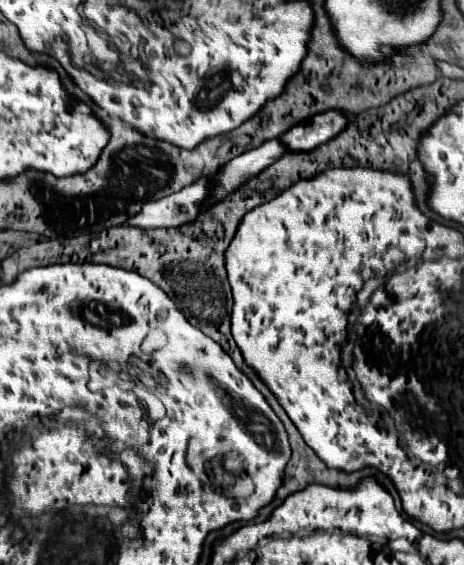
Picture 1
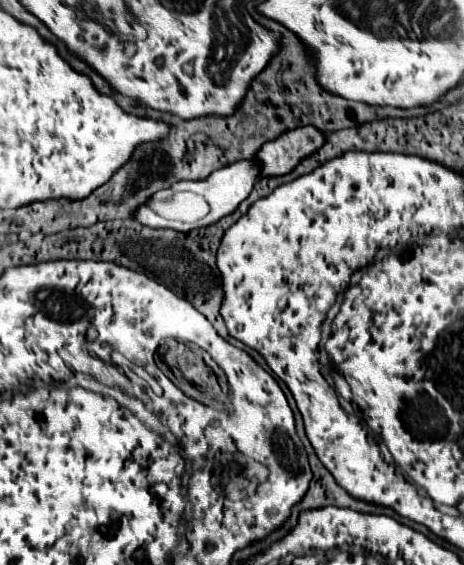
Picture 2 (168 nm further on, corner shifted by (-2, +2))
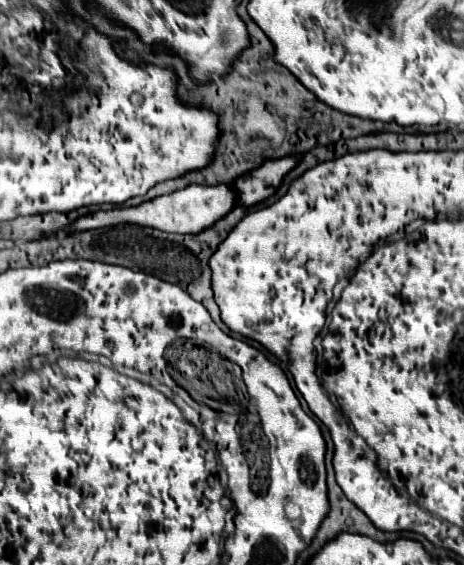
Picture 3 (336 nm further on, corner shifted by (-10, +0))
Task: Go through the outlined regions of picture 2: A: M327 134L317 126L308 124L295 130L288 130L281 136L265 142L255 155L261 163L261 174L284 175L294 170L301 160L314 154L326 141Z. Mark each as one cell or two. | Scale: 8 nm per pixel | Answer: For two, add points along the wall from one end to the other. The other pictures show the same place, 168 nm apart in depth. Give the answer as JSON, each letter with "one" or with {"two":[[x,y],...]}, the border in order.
{"A":"one"}

